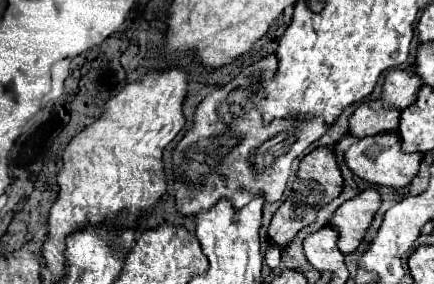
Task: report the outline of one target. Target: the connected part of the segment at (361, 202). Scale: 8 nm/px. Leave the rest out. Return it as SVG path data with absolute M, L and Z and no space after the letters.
M367 188L361 194L353 196L351 200L343 202L335 210L329 226L339 232L337 246L343 254L353 252L361 244L365 230L373 220L373 214L379 210L379 202L381 202L379 192L375 188Z

